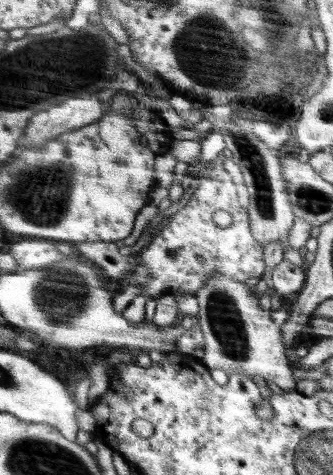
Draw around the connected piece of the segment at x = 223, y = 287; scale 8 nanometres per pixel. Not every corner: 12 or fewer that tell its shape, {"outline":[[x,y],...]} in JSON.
{"outline":[[244,282],[195,295],[207,368],[296,388],[281,329]]}

